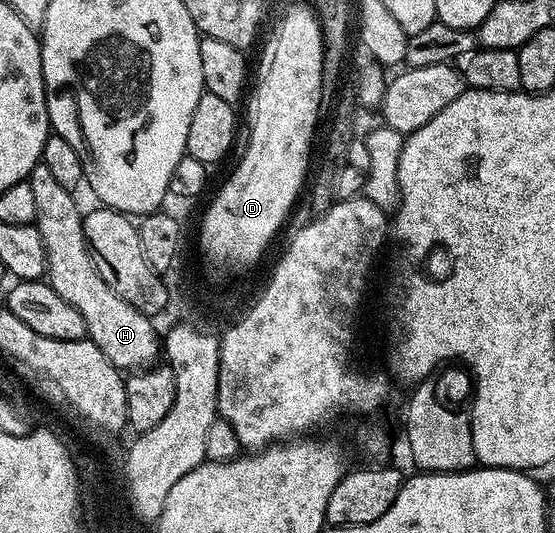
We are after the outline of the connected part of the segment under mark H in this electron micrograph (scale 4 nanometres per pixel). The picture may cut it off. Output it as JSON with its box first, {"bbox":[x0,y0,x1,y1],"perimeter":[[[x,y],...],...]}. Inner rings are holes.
{"bbox":[25,162,161,373],"perimeter":[[[39,162],[25,182],[33,189],[37,213],[33,226],[41,233],[43,248],[47,254],[46,282],[50,283],[57,294],[65,297],[81,317],[85,317],[87,338],[114,367],[124,373],[134,373],[146,369],[156,362],[161,355],[161,335],[155,332],[152,316],[138,311],[129,301],[117,297],[105,281],[101,281],[101,273],[97,273],[95,259],[87,246],[87,238],[83,232],[84,212],[75,204],[72,188],[57,185],[53,173],[45,169]]]}

